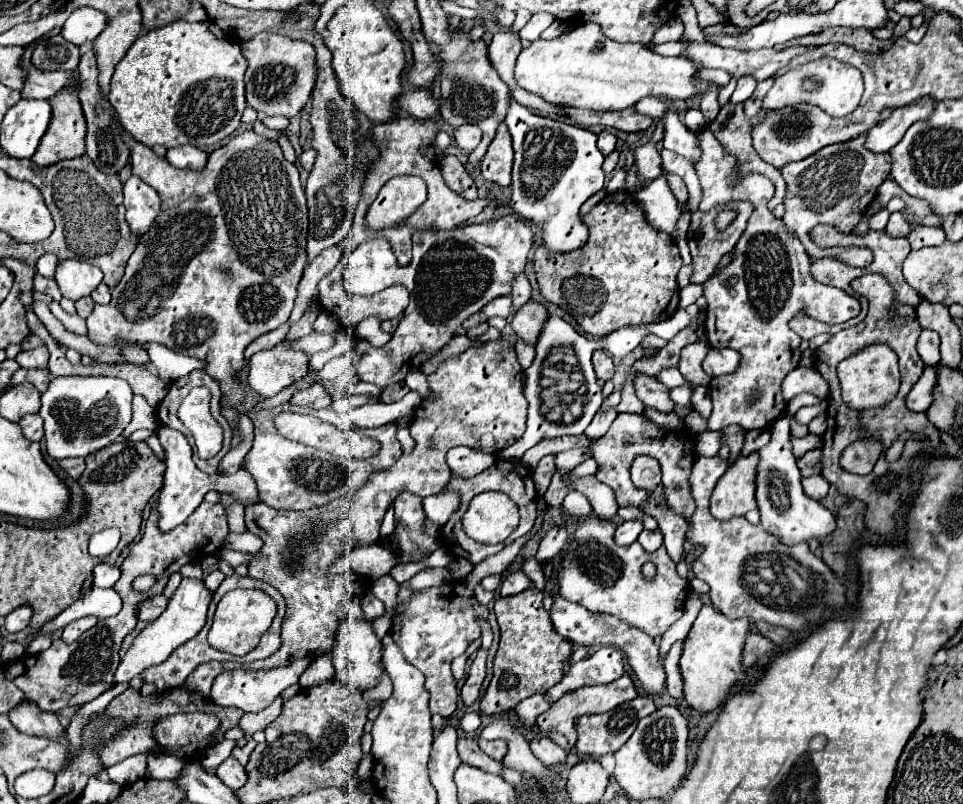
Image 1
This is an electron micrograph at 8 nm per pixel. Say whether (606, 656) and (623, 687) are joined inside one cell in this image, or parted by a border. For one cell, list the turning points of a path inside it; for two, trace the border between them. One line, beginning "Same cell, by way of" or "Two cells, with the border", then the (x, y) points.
Two cells, with the border (550, 706), (569, 691), (576, 691), (579, 687), (584, 686), (599, 686), (612, 683), (615, 682), (615, 679), (619, 679), (619, 677), (626, 673)

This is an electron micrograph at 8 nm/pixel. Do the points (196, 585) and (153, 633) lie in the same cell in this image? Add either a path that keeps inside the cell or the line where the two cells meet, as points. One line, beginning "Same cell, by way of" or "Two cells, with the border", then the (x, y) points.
Same cell, by way of (178, 594), (159, 630)

